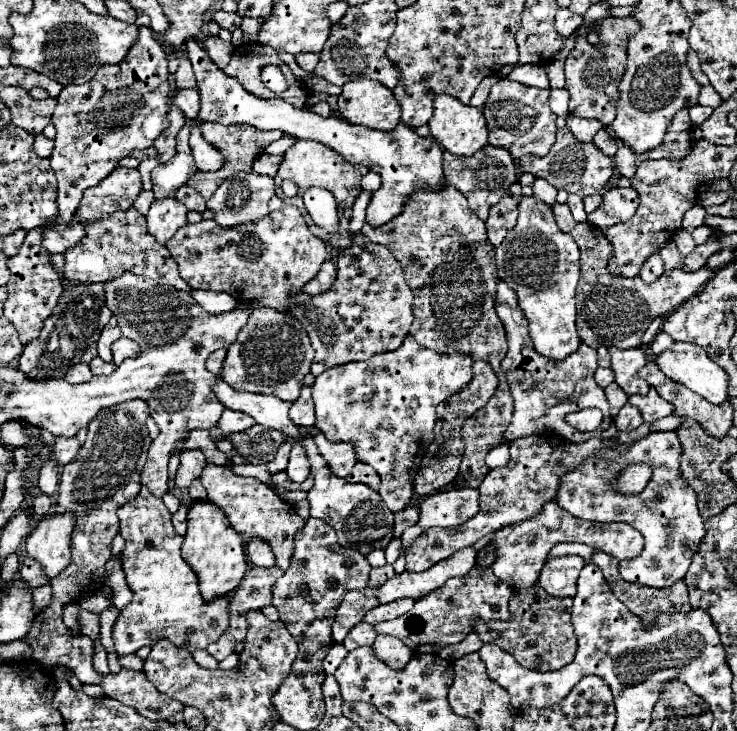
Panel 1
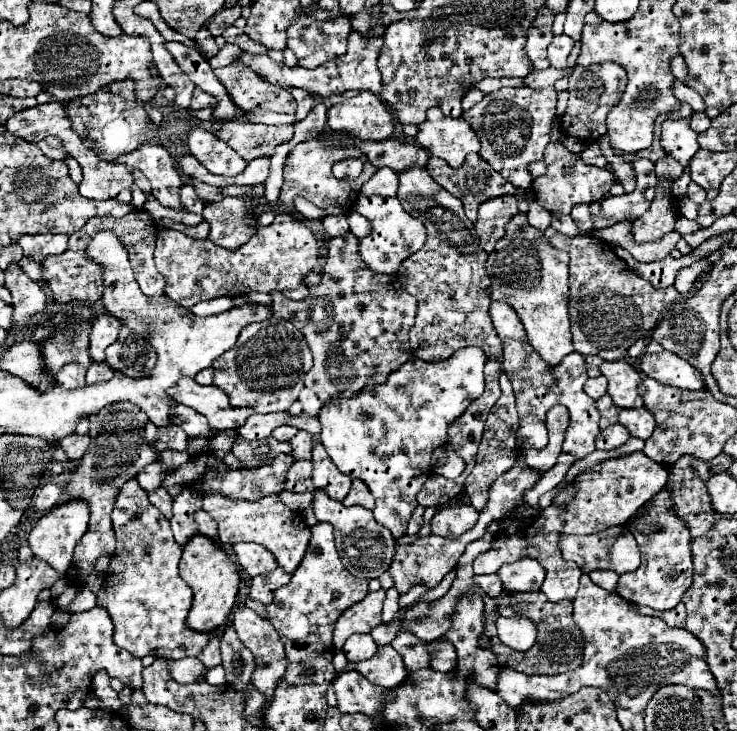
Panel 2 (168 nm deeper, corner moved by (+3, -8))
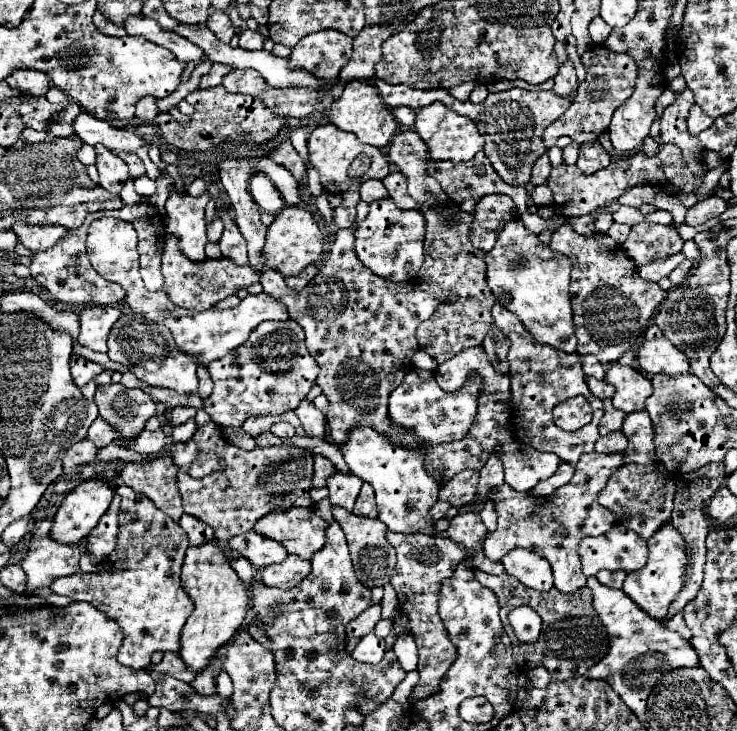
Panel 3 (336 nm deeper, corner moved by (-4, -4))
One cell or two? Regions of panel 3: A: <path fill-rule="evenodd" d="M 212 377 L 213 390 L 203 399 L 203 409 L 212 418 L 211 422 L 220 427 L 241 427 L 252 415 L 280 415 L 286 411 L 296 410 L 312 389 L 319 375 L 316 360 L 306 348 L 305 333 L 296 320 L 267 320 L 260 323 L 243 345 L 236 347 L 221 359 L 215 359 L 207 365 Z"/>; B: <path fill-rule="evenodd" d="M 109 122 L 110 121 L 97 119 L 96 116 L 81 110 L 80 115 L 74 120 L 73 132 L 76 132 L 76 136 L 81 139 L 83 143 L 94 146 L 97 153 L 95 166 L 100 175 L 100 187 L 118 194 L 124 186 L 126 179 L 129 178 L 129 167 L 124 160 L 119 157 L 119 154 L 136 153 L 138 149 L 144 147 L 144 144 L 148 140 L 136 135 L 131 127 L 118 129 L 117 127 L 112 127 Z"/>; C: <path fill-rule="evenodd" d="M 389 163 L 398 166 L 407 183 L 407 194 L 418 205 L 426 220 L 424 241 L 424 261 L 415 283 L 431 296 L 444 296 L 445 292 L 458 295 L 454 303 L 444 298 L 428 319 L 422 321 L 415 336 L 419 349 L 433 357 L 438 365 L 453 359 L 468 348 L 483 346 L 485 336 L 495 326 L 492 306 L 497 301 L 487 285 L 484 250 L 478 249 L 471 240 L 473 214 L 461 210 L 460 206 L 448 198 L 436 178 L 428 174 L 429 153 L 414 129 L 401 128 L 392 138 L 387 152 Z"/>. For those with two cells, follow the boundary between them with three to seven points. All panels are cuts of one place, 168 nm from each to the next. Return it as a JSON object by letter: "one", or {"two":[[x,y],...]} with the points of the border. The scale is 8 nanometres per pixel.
{"A":"one","B":{"two":[[94,146],[100,143],[118,154]]},"C":"one"}

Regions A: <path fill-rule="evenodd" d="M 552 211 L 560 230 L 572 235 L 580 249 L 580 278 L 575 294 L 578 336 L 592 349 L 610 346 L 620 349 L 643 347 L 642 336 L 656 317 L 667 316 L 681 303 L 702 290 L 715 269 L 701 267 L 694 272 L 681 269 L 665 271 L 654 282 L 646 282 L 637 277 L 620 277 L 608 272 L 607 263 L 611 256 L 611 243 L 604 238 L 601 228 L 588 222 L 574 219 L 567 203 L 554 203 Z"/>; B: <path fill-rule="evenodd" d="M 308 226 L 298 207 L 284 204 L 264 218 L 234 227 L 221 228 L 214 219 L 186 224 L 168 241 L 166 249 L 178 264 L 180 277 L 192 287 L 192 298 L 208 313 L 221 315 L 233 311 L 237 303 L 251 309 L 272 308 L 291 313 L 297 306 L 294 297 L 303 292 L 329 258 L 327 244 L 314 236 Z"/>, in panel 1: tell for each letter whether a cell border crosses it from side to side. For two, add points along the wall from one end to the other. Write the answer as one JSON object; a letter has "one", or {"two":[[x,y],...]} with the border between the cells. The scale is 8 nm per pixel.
{"A":"one","B":{"two":[[193,290],[211,289],[225,291],[237,302]]}}

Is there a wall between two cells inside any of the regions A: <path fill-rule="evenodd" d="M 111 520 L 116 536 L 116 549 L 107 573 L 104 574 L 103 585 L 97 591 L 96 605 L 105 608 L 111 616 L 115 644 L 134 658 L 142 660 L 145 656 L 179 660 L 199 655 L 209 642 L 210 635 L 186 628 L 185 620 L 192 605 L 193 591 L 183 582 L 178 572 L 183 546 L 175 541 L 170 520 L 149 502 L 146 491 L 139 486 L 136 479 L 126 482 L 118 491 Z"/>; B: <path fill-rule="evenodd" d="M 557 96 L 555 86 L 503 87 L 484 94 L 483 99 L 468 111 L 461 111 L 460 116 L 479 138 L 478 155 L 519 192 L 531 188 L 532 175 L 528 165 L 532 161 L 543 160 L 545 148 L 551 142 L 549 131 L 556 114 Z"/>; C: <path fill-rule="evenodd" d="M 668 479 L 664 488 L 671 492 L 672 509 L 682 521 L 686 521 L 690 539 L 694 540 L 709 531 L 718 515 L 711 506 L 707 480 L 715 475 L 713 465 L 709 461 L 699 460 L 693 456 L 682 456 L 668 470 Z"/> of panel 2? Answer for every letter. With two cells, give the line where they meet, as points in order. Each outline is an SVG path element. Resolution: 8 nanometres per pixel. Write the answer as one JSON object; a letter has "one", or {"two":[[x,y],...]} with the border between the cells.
{"A":"one","B":"one","C":"one"}

